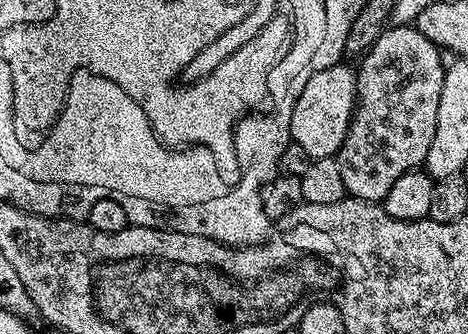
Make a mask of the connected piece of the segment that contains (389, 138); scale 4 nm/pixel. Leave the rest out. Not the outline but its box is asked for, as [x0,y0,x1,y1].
[338,24,446,203]

